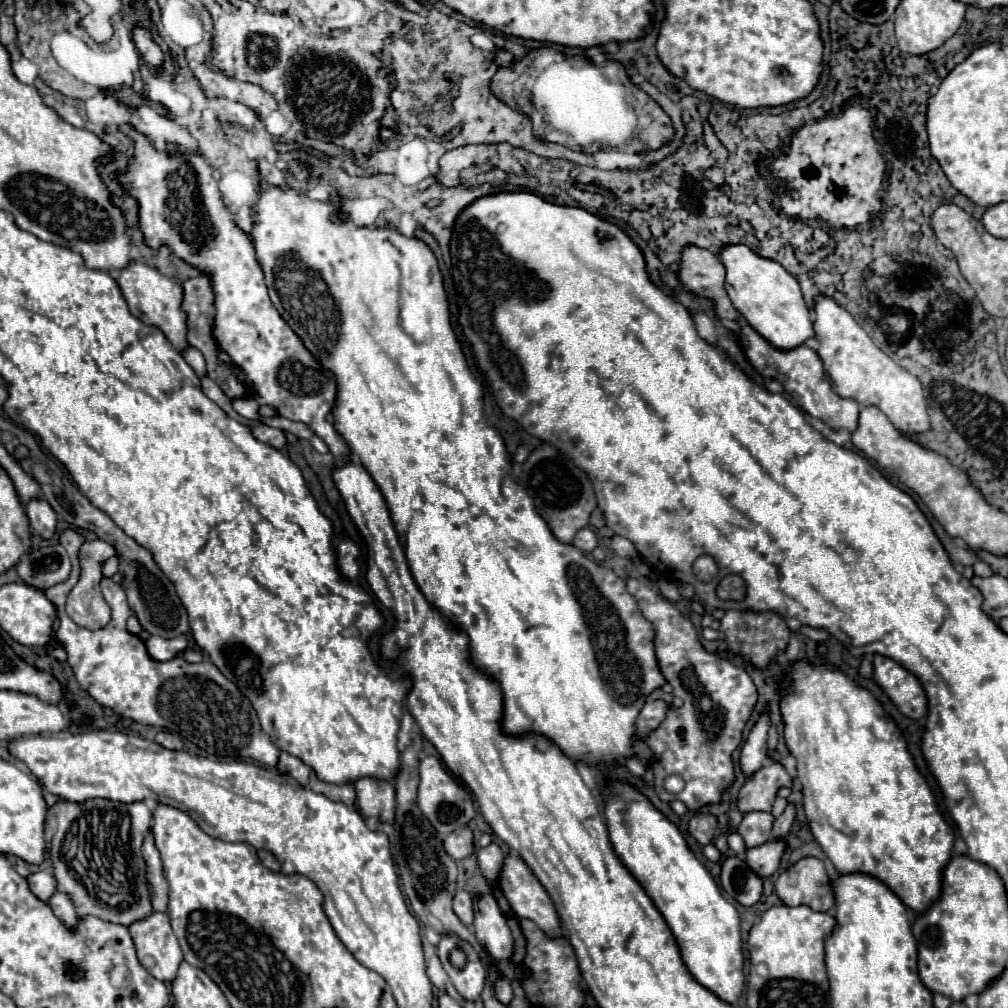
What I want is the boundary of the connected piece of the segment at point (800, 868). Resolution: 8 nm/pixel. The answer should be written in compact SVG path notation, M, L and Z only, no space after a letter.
M803 857L779 875L775 891L785 905L809 905L815 911L831 911L835 905L831 877L821 859Z

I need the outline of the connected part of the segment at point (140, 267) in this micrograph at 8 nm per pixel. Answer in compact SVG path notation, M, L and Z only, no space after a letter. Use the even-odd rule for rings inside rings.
M133 261L129 267L125 267L121 273L119 273L119 279L117 279L121 291L123 291L123 297L129 305L129 311L141 319L143 323L147 325L155 325L159 327L165 337L173 343L173 347L177 351L187 351L189 349L189 343L187 343L187 313L181 309L181 303L183 303L183 287L181 283L177 283L175 279L171 277L165 277L161 275L157 269L145 265L145 263L139 263L139 261Z

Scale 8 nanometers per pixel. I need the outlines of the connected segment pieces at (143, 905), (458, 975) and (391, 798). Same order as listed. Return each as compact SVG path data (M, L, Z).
M59 799L53 805L53 819L57 821L49 839L53 877L57 881L57 891L71 897L79 919L95 915L103 921L129 927L153 913L151 893L145 879L145 859L141 855L141 845L151 829L151 811L143 801L119 803L109 799L87 799L83 803L73 803Z
M443 935L437 953L457 993L465 1001L477 1001L485 987L487 969L477 957L475 949L455 935Z
M357 779L353 783L357 791L357 807L363 817L377 817L381 823L393 823L395 819L395 787L379 779Z

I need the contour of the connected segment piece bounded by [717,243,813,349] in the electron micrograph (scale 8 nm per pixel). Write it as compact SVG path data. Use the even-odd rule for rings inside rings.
M743 243L723 245L717 257L727 271L725 289L731 303L743 315L743 319L771 345L775 345L777 349L793 349L813 337L813 323L809 317L809 309L803 301L799 283L793 275L785 271L783 265L757 255L751 247Z

